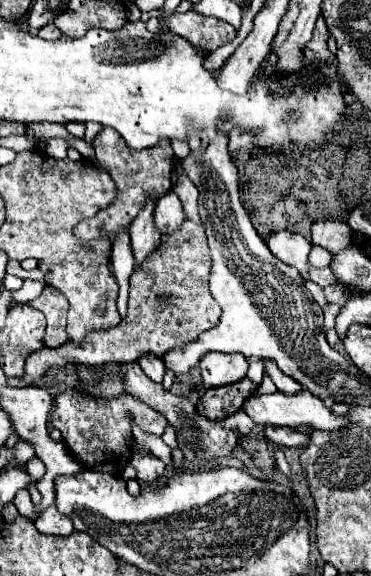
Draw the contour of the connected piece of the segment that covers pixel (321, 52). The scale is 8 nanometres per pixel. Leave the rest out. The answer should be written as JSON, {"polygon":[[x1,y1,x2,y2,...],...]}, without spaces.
{"polygon":[[319,16,319,22,315,24,313,40,307,44,307,48,313,52,313,56,315,56,319,62,331,66,331,64,333,64,333,58,331,58,333,54,327,50,327,38,329,38,327,26,325,26,325,22,323,22,323,16]]}

